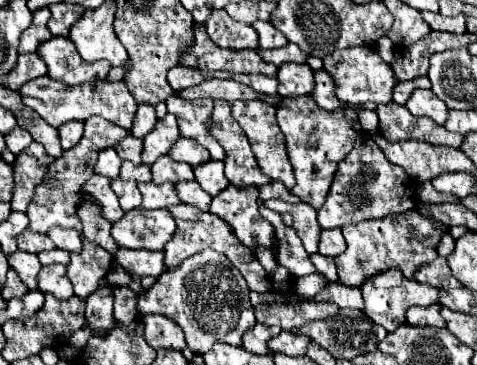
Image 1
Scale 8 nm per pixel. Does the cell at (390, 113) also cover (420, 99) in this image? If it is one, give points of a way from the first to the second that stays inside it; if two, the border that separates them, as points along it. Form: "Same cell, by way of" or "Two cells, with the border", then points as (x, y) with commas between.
Two cells, with the border (405, 105), (409, 109), (409, 112), (411, 114), (414, 114), (418, 117), (430, 118), (431, 120), (437, 122), (437, 124), (444, 126)

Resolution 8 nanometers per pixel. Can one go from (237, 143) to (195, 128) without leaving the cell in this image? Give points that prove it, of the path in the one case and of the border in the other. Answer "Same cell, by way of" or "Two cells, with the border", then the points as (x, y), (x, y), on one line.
Two cells, with the border (210, 132), (211, 136), (223, 147), (225, 153), (223, 161)

